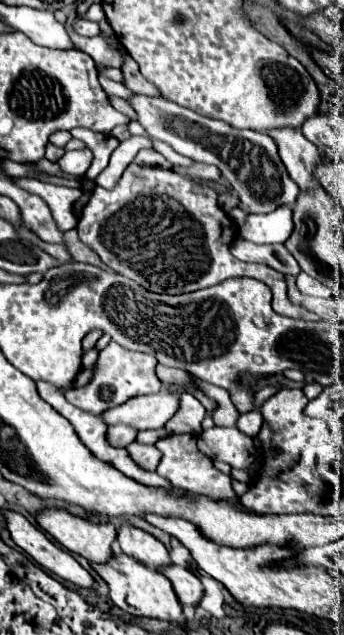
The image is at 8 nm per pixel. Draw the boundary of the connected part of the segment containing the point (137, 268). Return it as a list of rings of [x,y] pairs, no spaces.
[[[130,164],[114,188],[106,190],[96,186],[92,190],[78,222],[74,204],[82,196],[82,190],[48,184],[36,178],[20,178],[16,182],[48,204],[62,232],[78,226],[82,242],[98,252],[106,266],[122,276],[128,276],[146,290],[160,294],[184,294],[246,274],[264,282],[272,290],[274,312],[300,320],[320,320],[318,314],[294,304],[288,298],[284,274],[272,270],[270,266],[246,264],[232,258],[230,244],[236,238],[236,226],[218,206],[218,192],[210,186],[182,178],[172,170]]]

